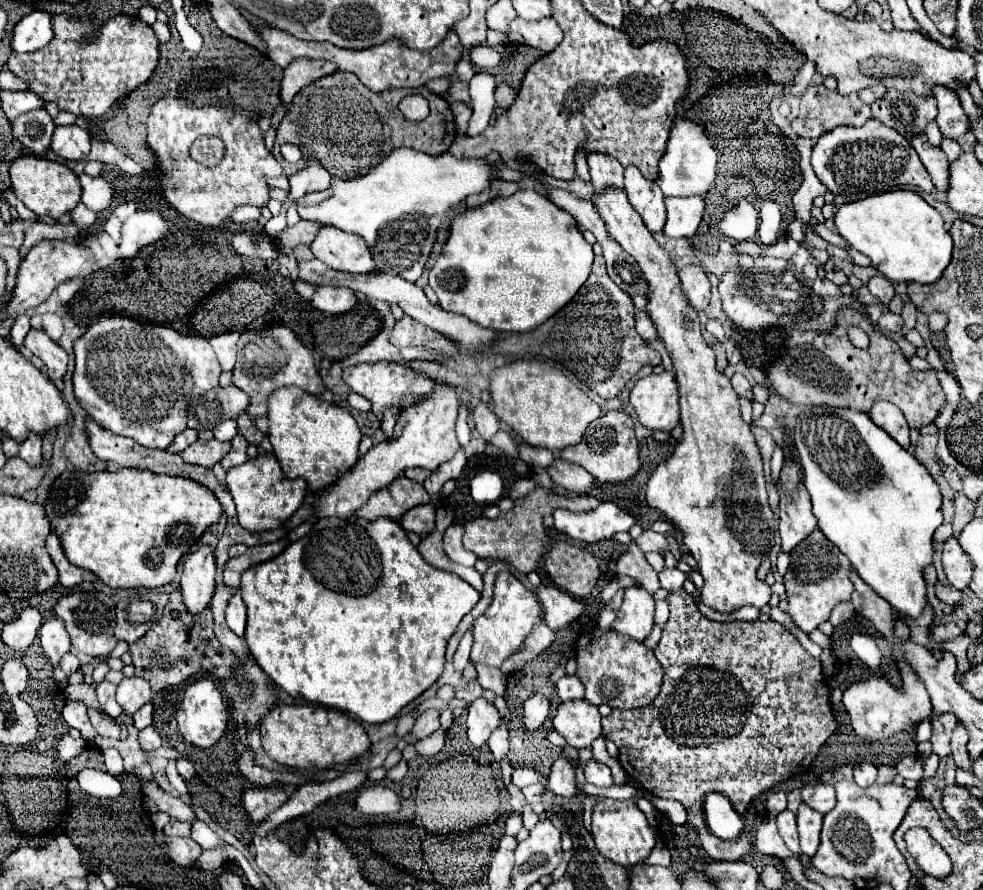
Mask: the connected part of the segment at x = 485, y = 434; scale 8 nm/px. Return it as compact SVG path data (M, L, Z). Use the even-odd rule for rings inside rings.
M479 402L475 408L473 408L473 418L475 418L475 426L477 426L477 432L481 434L481 438L487 442L495 436L495 432L499 430L499 420L497 416L491 412L491 408L483 402Z

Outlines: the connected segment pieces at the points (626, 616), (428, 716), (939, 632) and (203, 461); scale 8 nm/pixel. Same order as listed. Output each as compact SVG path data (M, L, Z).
M641 586L625 588L623 606L611 624L611 630L625 634L637 642L643 642L653 628L655 602L651 594Z
M425 710L425 712L417 718L413 730L409 732L411 738L413 738L413 744L417 744L419 740L427 738L427 736L433 734L437 728L439 728L439 710Z
M943 622L943 624L935 624L933 628L931 628L931 638L935 640L935 642L943 642L943 640L951 640L951 638L955 638L955 636L959 636L961 634L961 630L953 624L953 622Z
M197 440L191 446L187 446L187 450L183 450L179 456L189 462L189 464L199 464L205 468L213 468L227 452L229 452L229 442L221 442L221 440Z

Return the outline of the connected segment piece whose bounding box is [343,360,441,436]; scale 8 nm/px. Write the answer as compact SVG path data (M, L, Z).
M379 360L379 362L373 362L373 364L349 366L349 368L343 370L343 380L347 382L347 386L353 392L365 396L373 404L373 414L381 422L381 430L385 432L385 436L393 434L393 426L395 426L401 410L409 408L409 406L415 406L415 394L427 396L435 388L441 386L441 382L437 382L435 378L429 378L425 372L413 370L405 364L387 362L387 360Z

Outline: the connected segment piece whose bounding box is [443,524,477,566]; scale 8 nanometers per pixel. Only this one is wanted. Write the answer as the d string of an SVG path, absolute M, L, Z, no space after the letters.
M453 524L445 530L443 534L443 546L445 546L445 554L457 562L457 564L463 564L463 566L475 566L477 562L477 556L469 550L463 548L461 544L461 534L463 534L463 526L461 524Z

